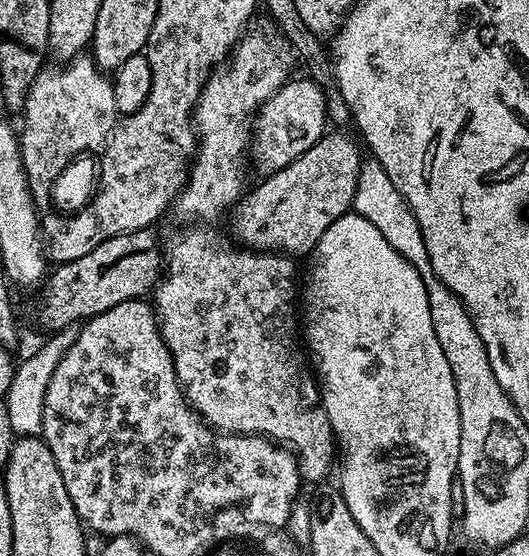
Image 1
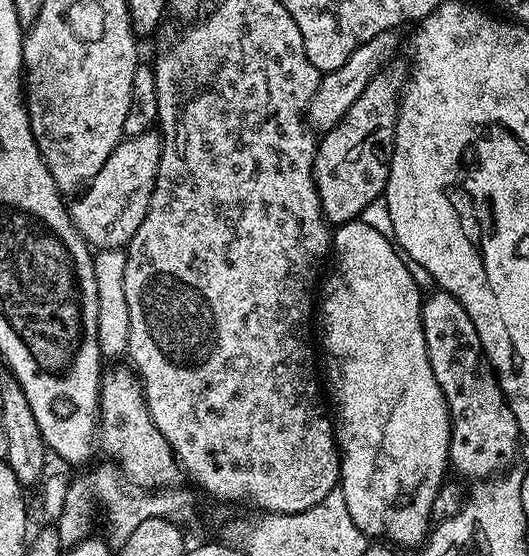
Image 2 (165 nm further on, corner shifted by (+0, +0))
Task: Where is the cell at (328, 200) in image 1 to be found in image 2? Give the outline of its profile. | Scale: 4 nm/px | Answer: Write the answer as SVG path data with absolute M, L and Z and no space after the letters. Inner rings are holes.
M389 59L366 90L362 90L358 102L354 102L354 106L342 114L337 124L319 137L312 163L312 177L324 219L329 225L339 226L348 220L363 217L366 206L383 197L388 168L392 165L396 116L400 112L402 89L409 72L407 59Z

